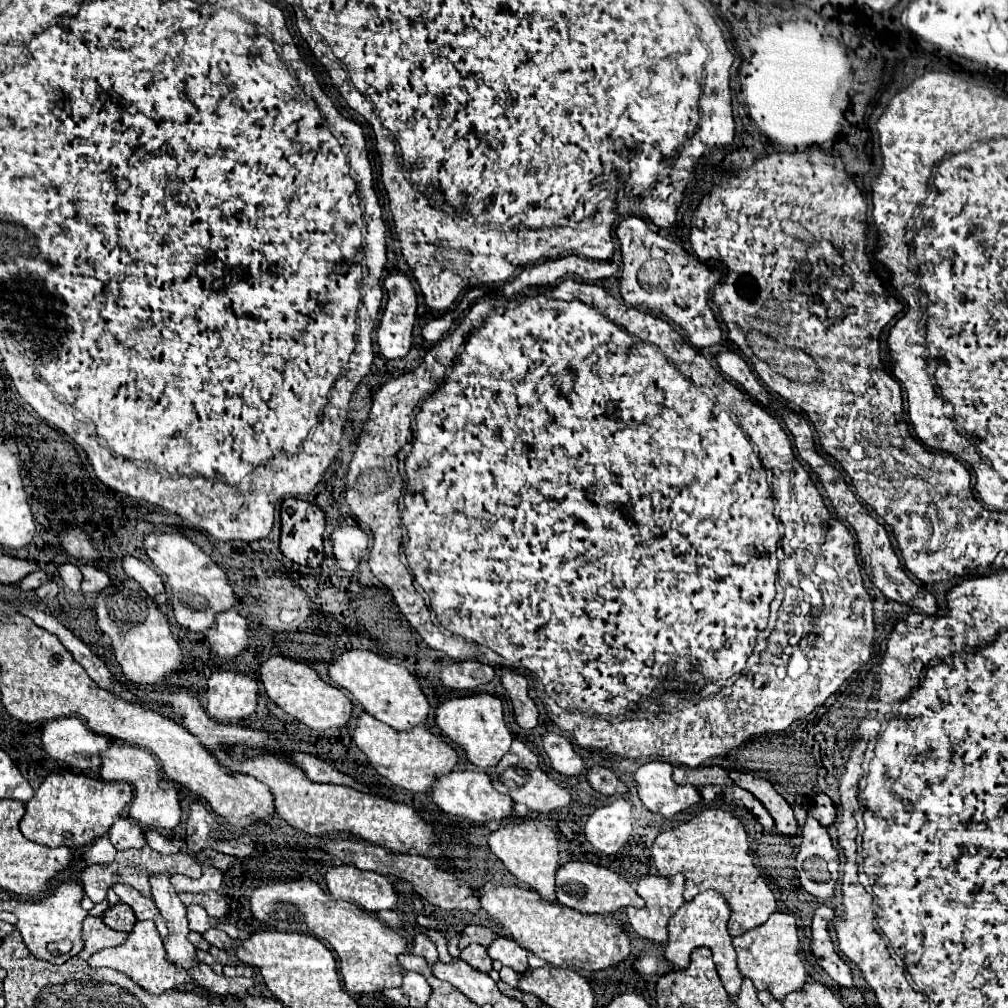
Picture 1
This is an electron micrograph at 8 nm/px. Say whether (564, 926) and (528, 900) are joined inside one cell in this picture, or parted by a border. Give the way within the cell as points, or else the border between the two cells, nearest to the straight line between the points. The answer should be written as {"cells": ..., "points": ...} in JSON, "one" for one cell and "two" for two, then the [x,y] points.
{"cells":"one","points":[[546,915]]}

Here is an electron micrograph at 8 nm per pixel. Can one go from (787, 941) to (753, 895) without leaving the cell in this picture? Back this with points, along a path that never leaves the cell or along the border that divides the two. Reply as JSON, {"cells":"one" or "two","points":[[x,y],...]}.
{"cells":"two","points":[[733,938],[740,937],[743,933],[763,925],[773,913],[778,912]]}

